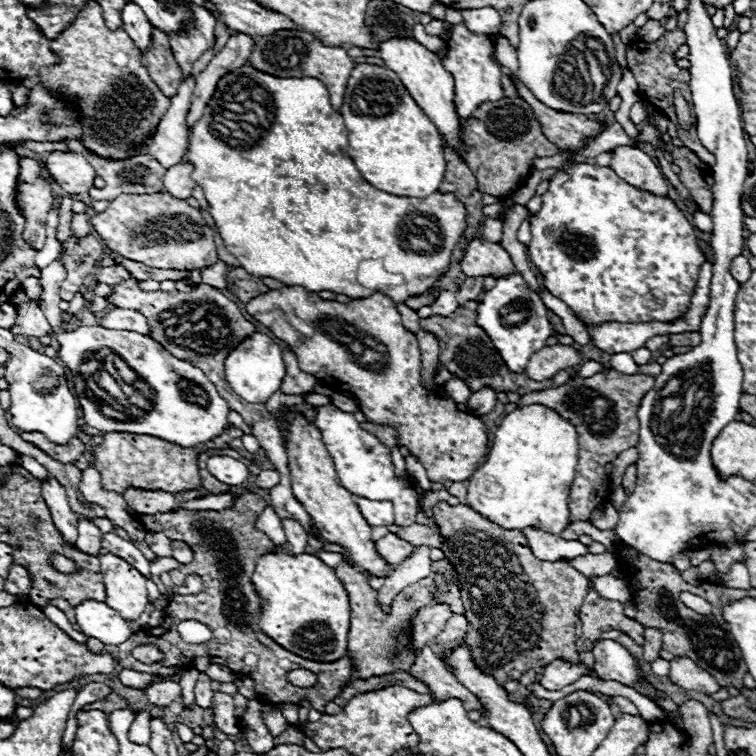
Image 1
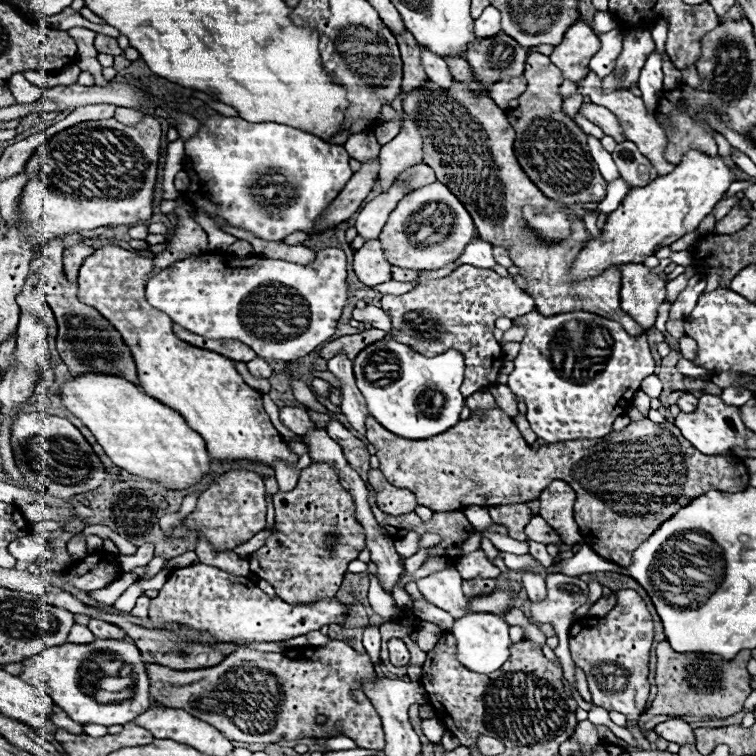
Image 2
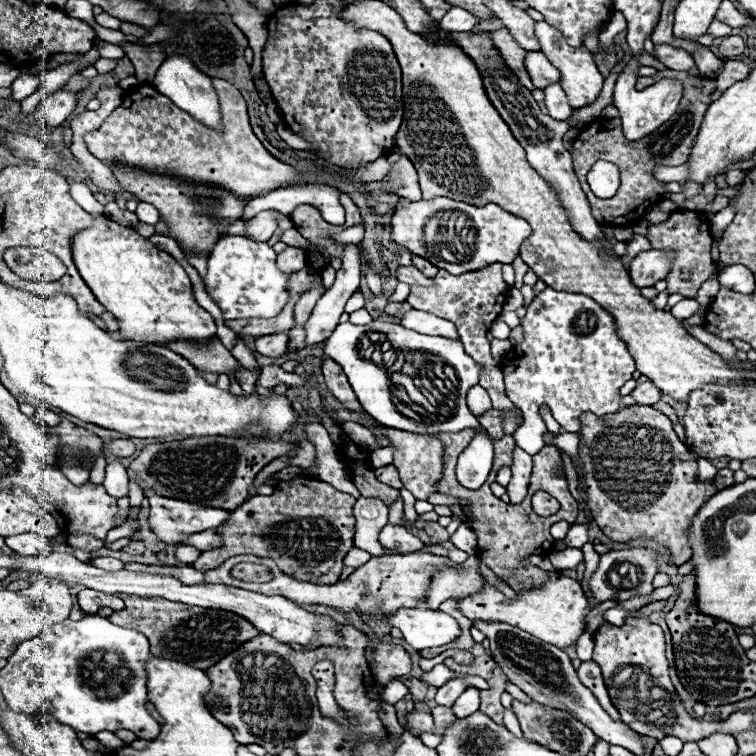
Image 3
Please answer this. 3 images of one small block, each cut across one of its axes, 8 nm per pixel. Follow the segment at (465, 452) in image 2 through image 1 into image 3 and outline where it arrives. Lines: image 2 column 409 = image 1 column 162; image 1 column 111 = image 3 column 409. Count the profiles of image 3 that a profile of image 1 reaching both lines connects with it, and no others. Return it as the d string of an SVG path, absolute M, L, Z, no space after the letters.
M374 424L374 426L384 436L388 436L390 444L396 448L392 464L398 468L400 480L404 482L404 488L410 490L418 500L426 500L430 494L434 494L436 492L434 484L436 484L436 480L440 480L440 472L442 472L440 456L444 454L444 446L440 446L436 436L430 436L430 434L410 434L410 432L404 432L404 430L384 428L380 424Z

